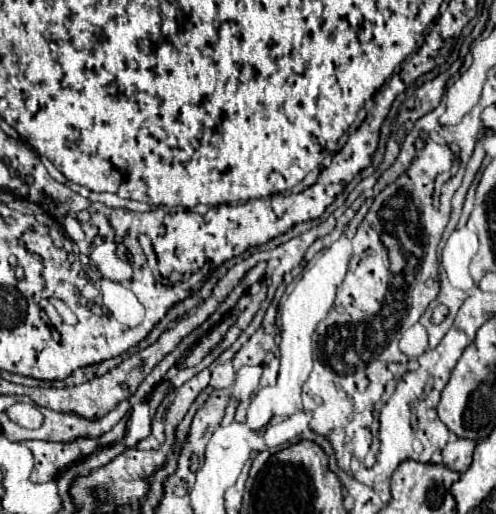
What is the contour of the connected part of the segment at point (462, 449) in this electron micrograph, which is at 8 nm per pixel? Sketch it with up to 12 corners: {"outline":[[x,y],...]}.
{"outline":[[452,438],[442,450],[442,464],[464,472],[472,464],[476,440]]}

